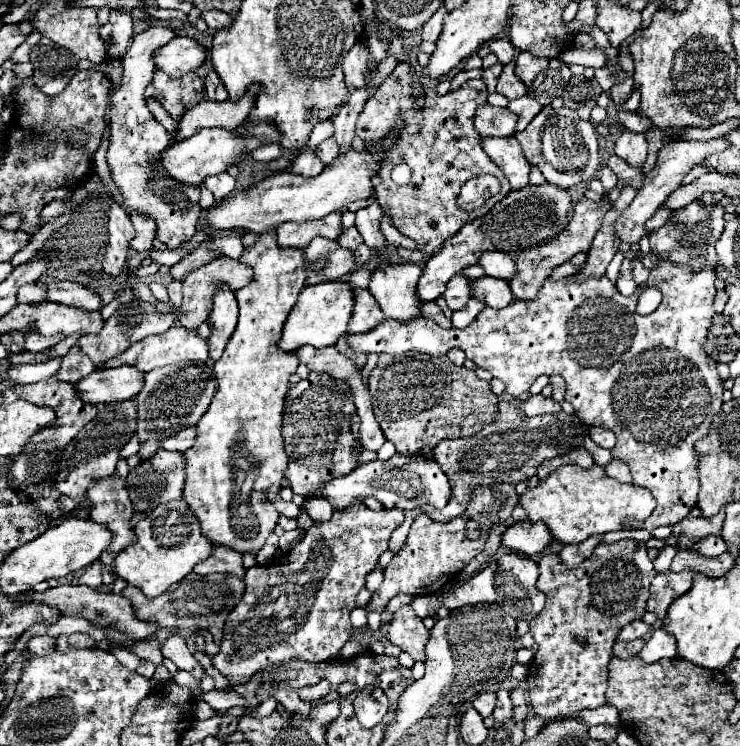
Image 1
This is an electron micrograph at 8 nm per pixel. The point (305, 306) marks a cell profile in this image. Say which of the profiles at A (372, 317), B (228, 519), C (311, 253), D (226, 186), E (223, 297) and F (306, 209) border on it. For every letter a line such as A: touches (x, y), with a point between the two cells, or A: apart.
A: touches (352, 309)
B: touches (285, 322)
C: touches (325, 282)
D: apart
E: apart
F: apart

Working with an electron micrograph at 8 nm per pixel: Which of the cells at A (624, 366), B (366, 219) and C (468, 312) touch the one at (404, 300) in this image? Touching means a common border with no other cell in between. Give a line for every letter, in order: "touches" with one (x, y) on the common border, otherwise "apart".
A: touches (403, 322)
B: touches (383, 266)
C: apart

